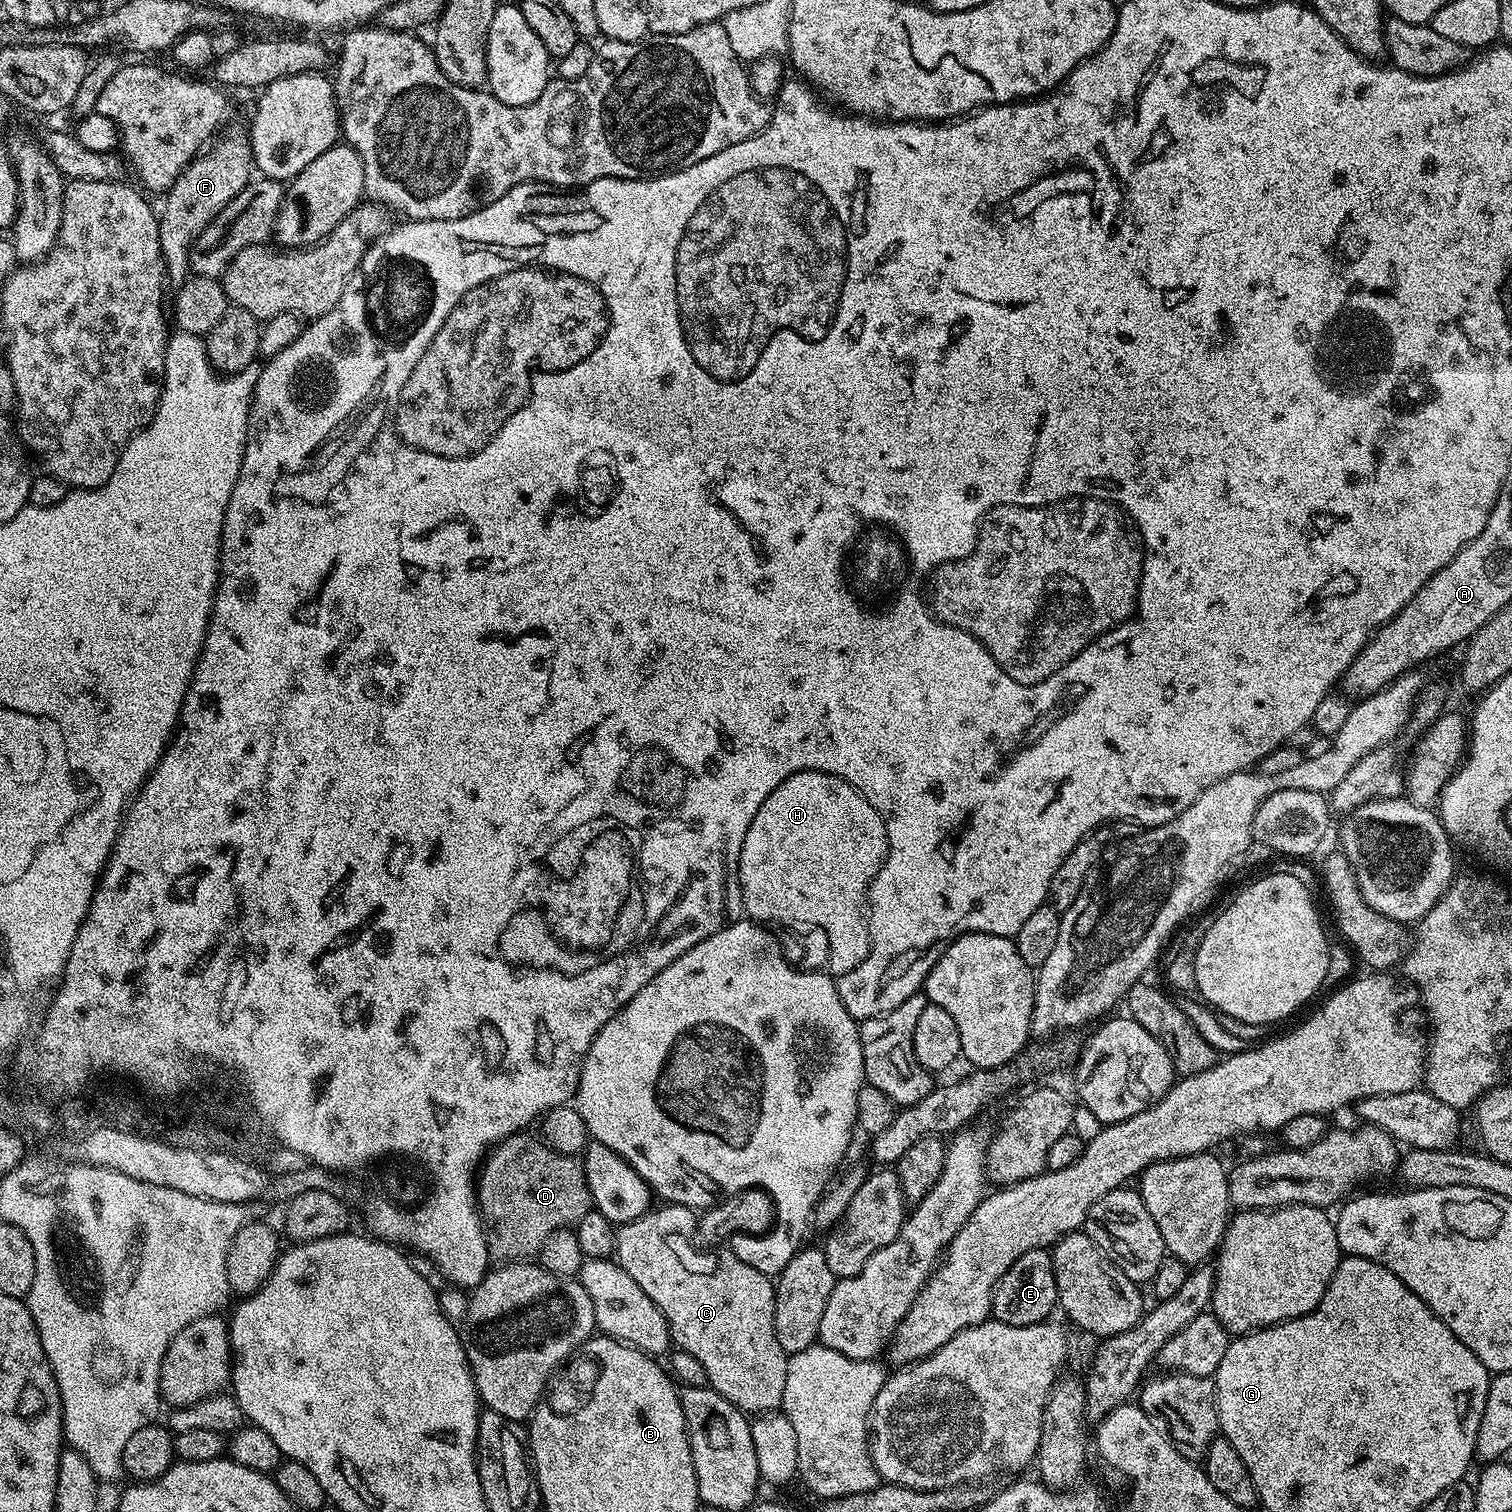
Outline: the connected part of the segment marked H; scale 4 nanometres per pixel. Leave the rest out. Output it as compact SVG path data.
M795 772L786 782L779 784L758 806L758 814L754 814L754 822L750 822L750 828L746 830L746 838L742 842L742 850L738 858L738 878L740 879L740 889L742 890L742 902L744 912L753 921L758 918L764 920L812 920L817 924L824 924L828 935L832 938L832 969L837 978L845 976L854 966L858 966L866 958L870 947L868 938L868 925L866 923L866 905L868 903L868 887L872 885L872 880L878 874L878 870L884 865L884 860L888 858L888 831L884 825L884 820L870 806L870 802L854 786L850 786L842 777L831 776L828 772Z

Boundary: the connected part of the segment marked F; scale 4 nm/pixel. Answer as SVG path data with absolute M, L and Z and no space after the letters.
M225 127L211 141L207 150L201 151L195 160L192 160L184 167L182 174L174 182L174 186L169 188L163 197L163 200L165 199L164 209L161 207L158 212L158 242L162 246L164 271L169 281L176 280L175 282L180 282L189 275L188 251L192 249L193 242L200 237L202 230L206 230L206 226L210 221L248 185L249 180L253 179L252 137L245 129L243 132L240 128L232 127Z

